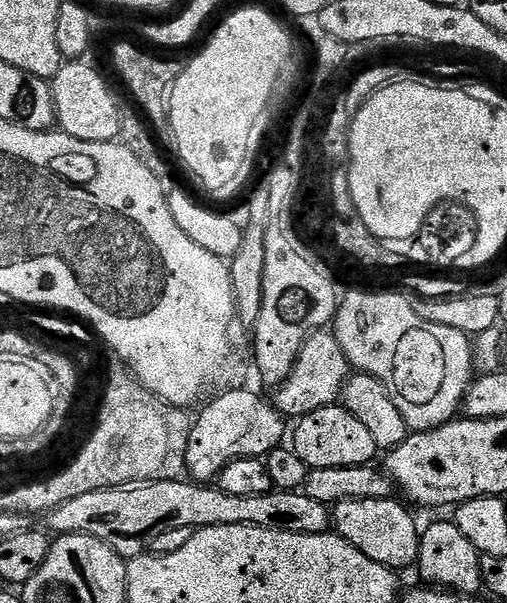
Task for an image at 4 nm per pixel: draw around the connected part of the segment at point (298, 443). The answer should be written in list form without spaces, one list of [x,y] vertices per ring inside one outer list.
[[[344,404],[319,408],[319,412],[303,416],[294,426],[297,427],[291,430],[291,448],[310,470],[368,466],[374,461],[373,457],[378,457],[379,451],[371,432],[360,420],[351,416]]]

